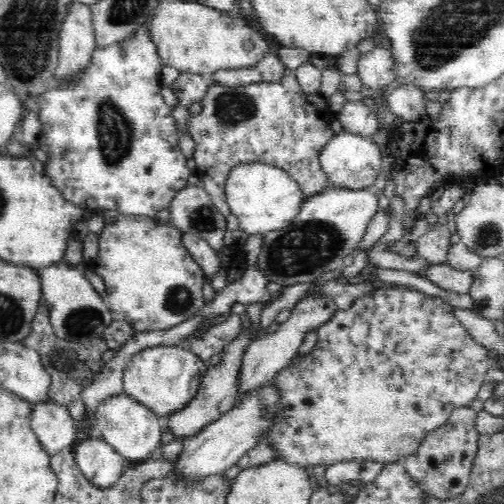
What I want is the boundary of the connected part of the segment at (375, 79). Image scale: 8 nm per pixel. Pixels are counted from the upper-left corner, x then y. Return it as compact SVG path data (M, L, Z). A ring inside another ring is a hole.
M376 46L374 50L361 55L356 72L364 90L373 93L395 80L393 62L391 49Z

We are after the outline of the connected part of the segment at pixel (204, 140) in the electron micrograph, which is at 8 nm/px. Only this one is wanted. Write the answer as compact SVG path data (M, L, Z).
M285 69L278 82L255 83L243 87L224 87L212 84L202 99L204 110L190 120L190 136L196 143L194 160L200 176L200 186L206 189L214 206L223 214L231 213L225 197L225 182L231 168L240 163L264 163L281 168L300 186L306 198L324 192L330 186L328 175L321 169L320 154L324 146L332 140L335 132L331 125L336 114L331 111L327 99L321 94L308 94L302 90L294 70Z

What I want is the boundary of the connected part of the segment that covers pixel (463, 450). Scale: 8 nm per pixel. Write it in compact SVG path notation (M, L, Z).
M470 405L456 408L442 426L427 432L416 452L403 459L408 474L427 495L440 499L456 499L466 492L475 454L479 449L480 434L475 430L476 417L477 412Z

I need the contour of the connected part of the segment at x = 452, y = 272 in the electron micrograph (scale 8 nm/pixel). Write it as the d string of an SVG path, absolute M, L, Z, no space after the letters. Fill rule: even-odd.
M448 263L428 267L423 276L432 280L436 286L456 294L469 294L473 283L472 272L456 270Z

